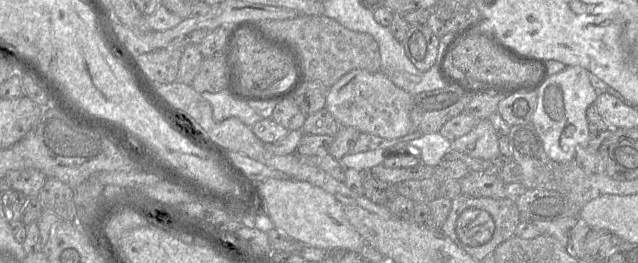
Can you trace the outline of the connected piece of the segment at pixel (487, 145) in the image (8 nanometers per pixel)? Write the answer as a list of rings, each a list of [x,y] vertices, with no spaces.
[[[478,119],[469,133],[452,141],[452,150],[478,159],[493,159],[500,156],[498,138],[489,119]]]

